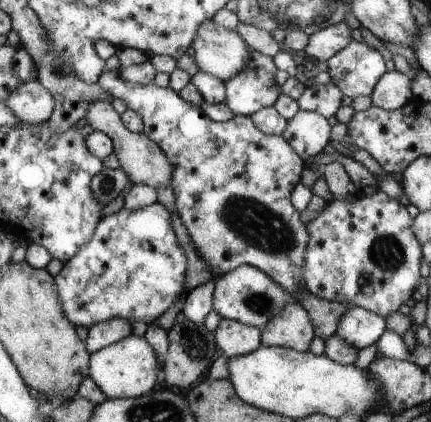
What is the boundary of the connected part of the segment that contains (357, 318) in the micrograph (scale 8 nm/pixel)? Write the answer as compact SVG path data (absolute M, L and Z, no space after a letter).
M348 307L340 316L336 334L358 351L381 344L387 331L385 318L362 307Z

